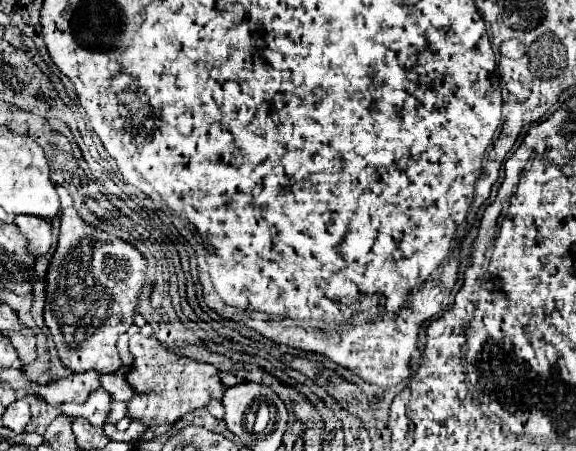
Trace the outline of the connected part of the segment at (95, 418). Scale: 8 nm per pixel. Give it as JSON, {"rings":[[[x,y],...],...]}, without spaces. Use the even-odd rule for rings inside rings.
{"rings":[[[100,387],[91,392],[83,404],[62,404],[61,414],[70,417],[83,417],[93,426],[104,427],[112,401],[112,396]]]}

